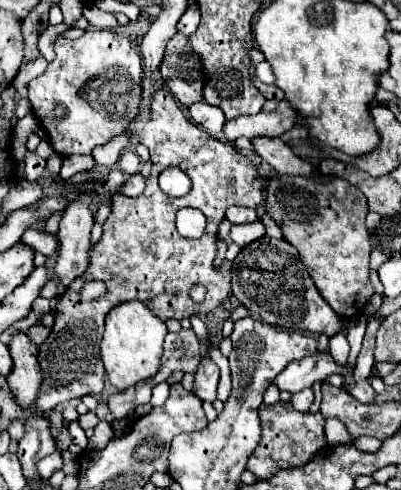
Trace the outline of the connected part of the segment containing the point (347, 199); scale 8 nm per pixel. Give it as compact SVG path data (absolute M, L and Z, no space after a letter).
M277 174L265 184L265 210L279 228L283 226L283 238L297 248L319 294L335 314L345 320L361 314L375 292L369 282L371 246L365 226L369 208L361 190L343 178L319 184L301 176Z

